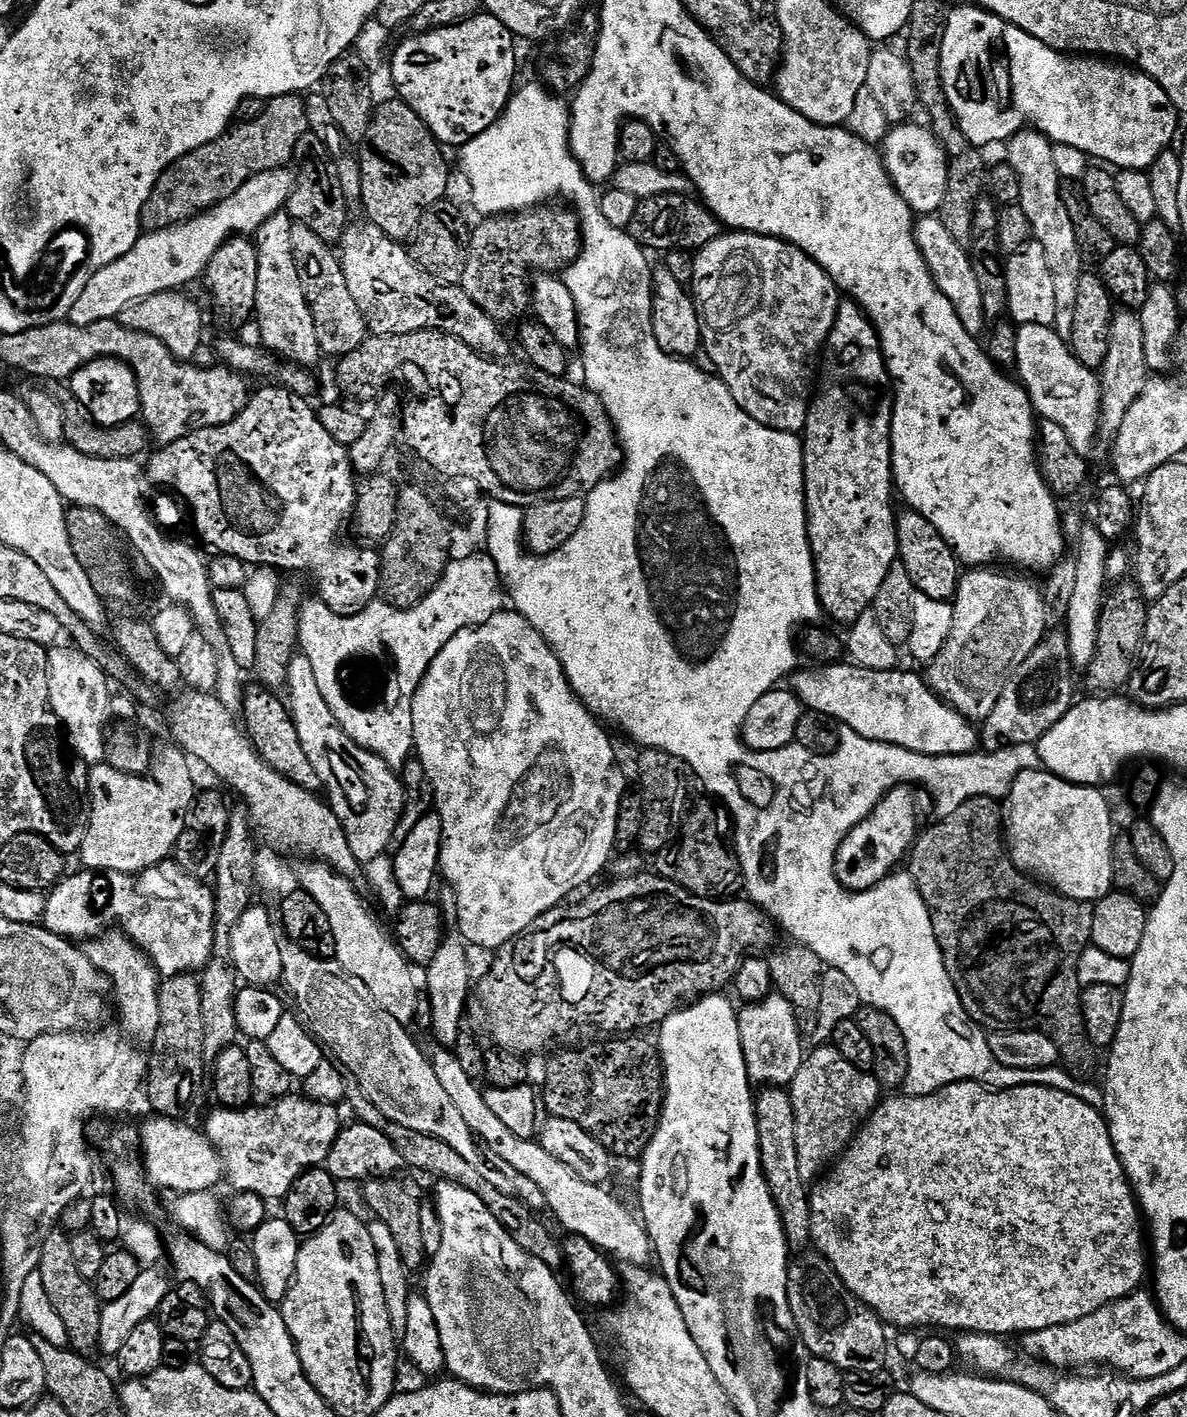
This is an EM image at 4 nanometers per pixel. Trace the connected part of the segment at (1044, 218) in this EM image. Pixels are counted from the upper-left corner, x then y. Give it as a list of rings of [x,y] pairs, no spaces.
[[[1024,129],[1007,141],[1006,162],[1017,172],[1020,183],[1019,206],[1030,218],[1035,243],[1046,250],[1046,266],[1050,266],[1050,279],[1054,282],[1054,306],[1056,307],[1055,330],[1063,340],[1071,341],[1074,326],[1074,302],[1078,298],[1078,282],[1082,275],[1082,257],[1078,240],[1074,238],[1074,224],[1066,206],[1060,201],[1062,175],[1056,169],[1054,146],[1047,136],[1036,129]]]

